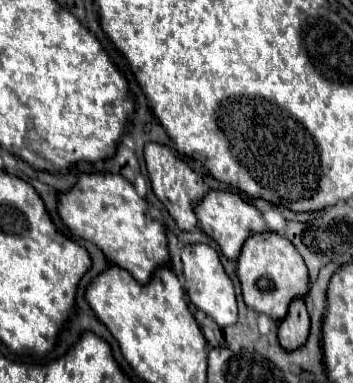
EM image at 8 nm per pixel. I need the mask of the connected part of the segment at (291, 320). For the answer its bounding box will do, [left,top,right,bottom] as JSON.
[279,299,309,349]

